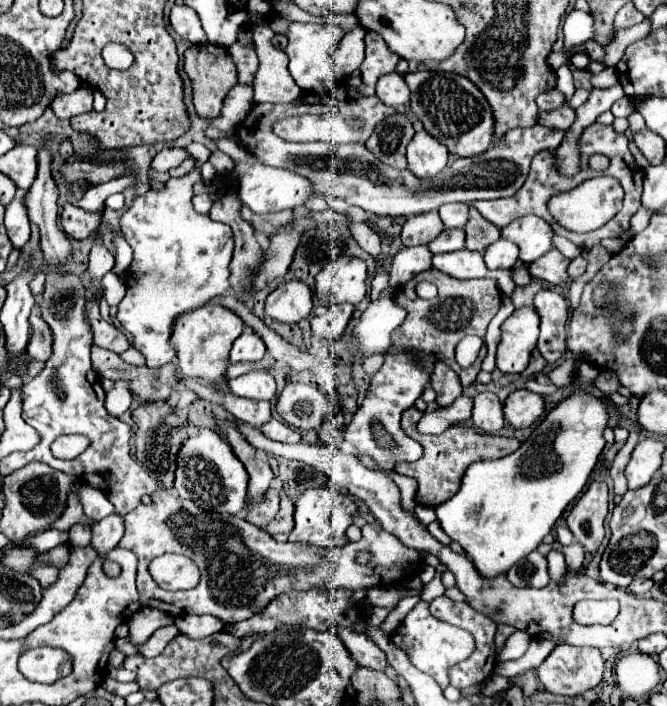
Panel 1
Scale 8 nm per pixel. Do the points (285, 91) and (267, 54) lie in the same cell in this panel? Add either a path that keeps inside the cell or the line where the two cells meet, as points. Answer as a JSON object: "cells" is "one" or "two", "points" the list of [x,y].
{"cells":"one","points":[[271,75]]}

